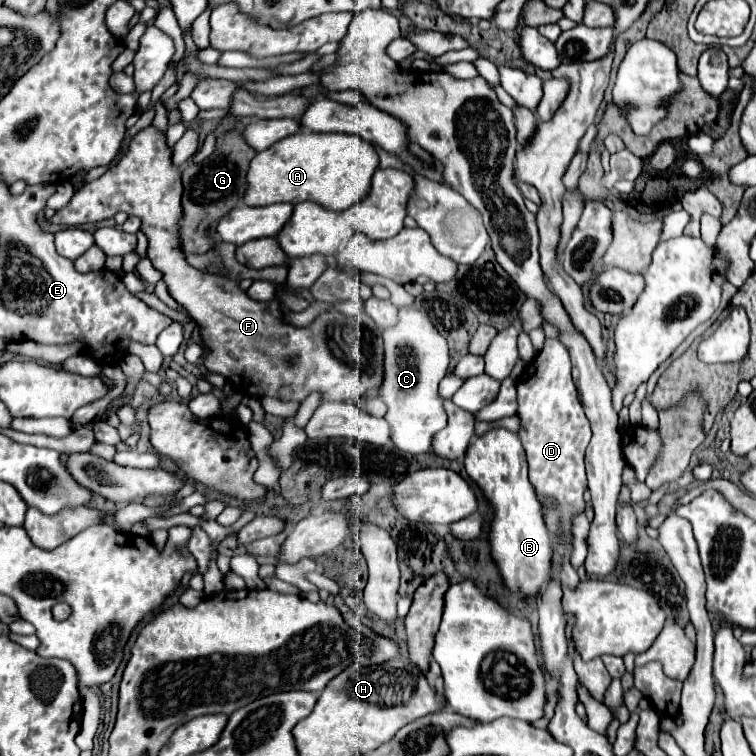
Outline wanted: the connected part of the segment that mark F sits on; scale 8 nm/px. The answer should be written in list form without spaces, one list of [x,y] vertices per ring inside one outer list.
[[[148,126],[132,138],[126,154],[114,168],[76,190],[72,200],[50,222],[78,226],[112,218],[116,212],[142,218],[142,232],[150,242],[148,258],[164,272],[170,296],[196,320],[204,346],[210,350],[202,364],[206,370],[222,374],[230,386],[236,386],[232,388],[234,392],[258,400],[270,396],[298,404],[308,394],[320,392],[324,402],[352,400],[364,408],[366,394],[370,390],[378,392],[384,382],[382,328],[372,318],[362,324],[342,312],[324,312],[312,324],[298,328],[284,320],[286,310],[278,300],[252,300],[236,280],[206,274],[186,264],[184,254],[178,250],[178,214],[182,214],[180,176],[180,168],[172,164],[166,134]]]

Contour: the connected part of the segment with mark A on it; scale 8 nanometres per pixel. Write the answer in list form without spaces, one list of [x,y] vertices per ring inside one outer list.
[[[296,132],[252,158],[246,174],[248,188],[242,202],[248,206],[318,202],[326,210],[344,210],[368,194],[370,180],[376,170],[378,154],[364,138],[352,134]]]

